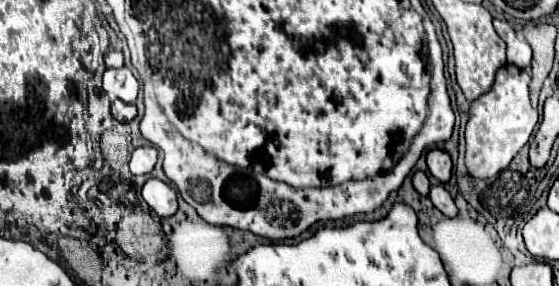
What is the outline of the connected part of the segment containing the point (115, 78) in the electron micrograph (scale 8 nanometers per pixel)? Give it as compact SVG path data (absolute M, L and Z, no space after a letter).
M121 67L121 69L107 69L103 73L103 91L111 99L121 99L125 103L133 103L139 93L139 81L133 75L131 69Z

